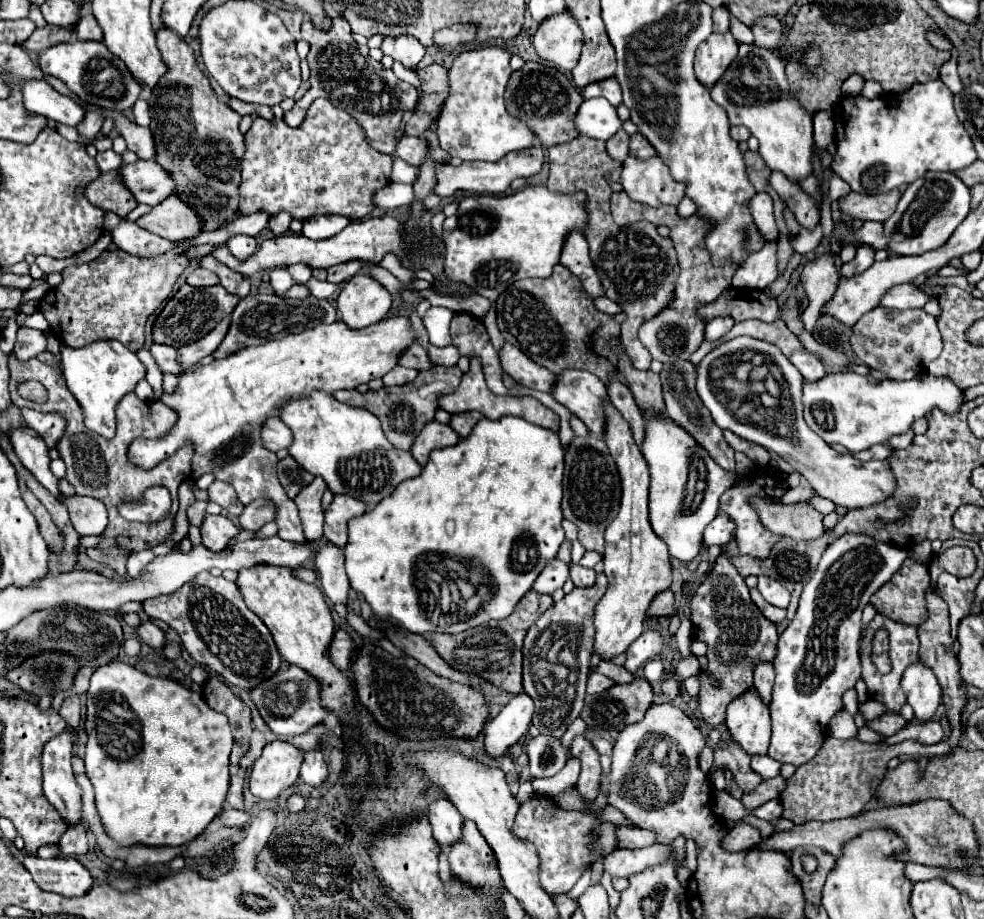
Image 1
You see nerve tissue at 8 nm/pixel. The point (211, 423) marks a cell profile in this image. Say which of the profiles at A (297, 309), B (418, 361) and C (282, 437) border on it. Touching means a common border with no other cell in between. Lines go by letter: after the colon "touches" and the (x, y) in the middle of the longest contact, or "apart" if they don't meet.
A: touches (277, 339)
B: touches (404, 352)
C: touches (259, 434)

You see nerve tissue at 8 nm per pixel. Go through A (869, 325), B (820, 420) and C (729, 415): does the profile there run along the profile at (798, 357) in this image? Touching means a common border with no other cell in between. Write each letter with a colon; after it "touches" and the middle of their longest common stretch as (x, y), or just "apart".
A: apart
B: touches (814, 380)
C: touches (796, 368)

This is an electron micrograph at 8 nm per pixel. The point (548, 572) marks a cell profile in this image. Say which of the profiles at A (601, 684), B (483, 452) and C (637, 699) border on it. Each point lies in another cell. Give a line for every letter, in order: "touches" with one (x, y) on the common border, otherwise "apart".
A: apart
B: touches (542, 569)
C: apart

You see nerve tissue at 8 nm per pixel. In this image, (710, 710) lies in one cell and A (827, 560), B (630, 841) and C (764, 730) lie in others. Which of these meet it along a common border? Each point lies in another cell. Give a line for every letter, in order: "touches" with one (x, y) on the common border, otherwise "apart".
A: touches (776, 649)
B: apart
C: touches (730, 702)

